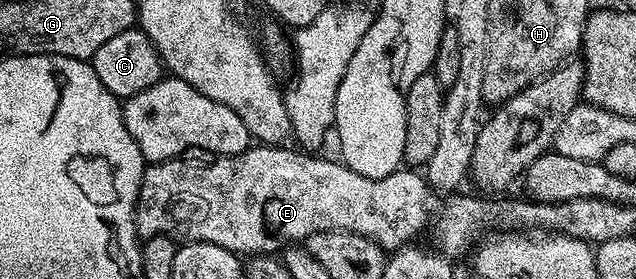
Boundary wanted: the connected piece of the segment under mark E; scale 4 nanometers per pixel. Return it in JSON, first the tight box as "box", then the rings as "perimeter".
{"box":[135,145,439,257],"perimeter":[[[252,145],[247,150],[242,151],[240,155],[225,155],[216,158],[215,163],[208,167],[194,167],[191,163],[183,163],[182,158],[169,159],[166,163],[150,164],[143,172],[141,189],[137,197],[135,206],[135,235],[140,240],[152,239],[155,235],[164,235],[175,240],[176,244],[185,243],[212,243],[221,245],[221,249],[229,249],[240,257],[254,257],[256,255],[265,255],[278,252],[280,249],[298,244],[300,241],[306,241],[313,233],[325,233],[326,231],[348,231],[357,233],[369,241],[373,241],[377,246],[383,248],[384,252],[394,253],[400,247],[406,247],[414,244],[415,239],[427,227],[427,222],[438,213],[439,207],[435,204],[437,198],[436,192],[428,185],[426,178],[418,170],[400,169],[389,173],[389,177],[361,177],[353,169],[349,169],[347,164],[342,161],[334,163],[331,159],[318,159],[320,156],[315,153],[304,153],[302,150],[294,149],[290,151],[287,145]]]}

